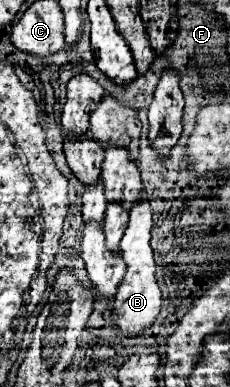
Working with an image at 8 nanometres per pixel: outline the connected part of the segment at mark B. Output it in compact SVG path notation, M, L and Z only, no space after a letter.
M140 192L140 200L136 204L132 204L130 208L130 222L128 228L124 232L124 238L120 242L120 250L124 254L124 262L126 262L126 274L124 280L120 282L120 288L116 292L114 298L114 310L116 310L116 326L122 330L122 336L140 336L144 334L144 328L148 328L154 318L160 312L160 304L162 304L162 294L160 288L156 284L154 278L154 256L152 256L152 248L150 248L150 230L152 230L152 212L150 212L150 204L144 196L144 192Z

